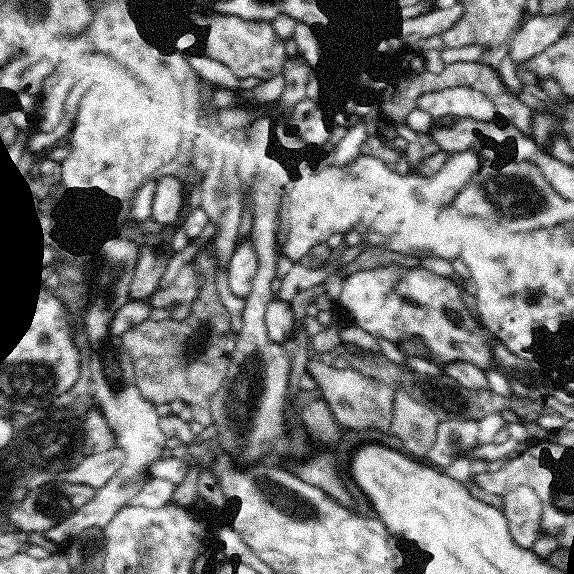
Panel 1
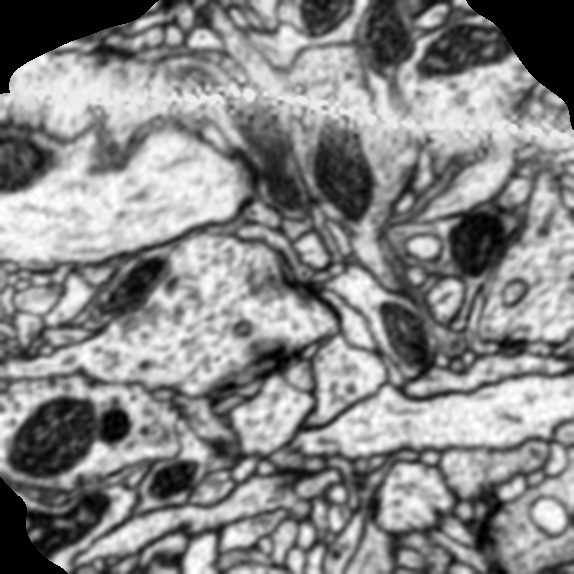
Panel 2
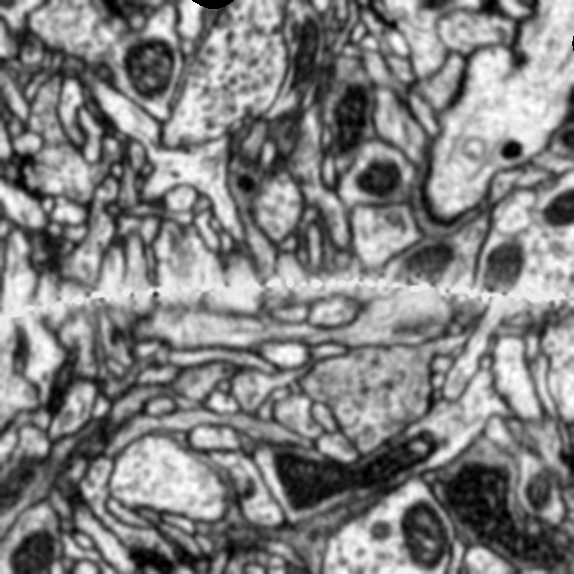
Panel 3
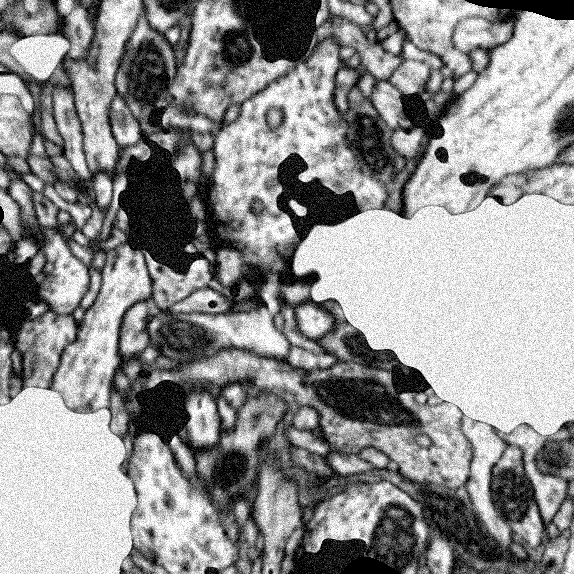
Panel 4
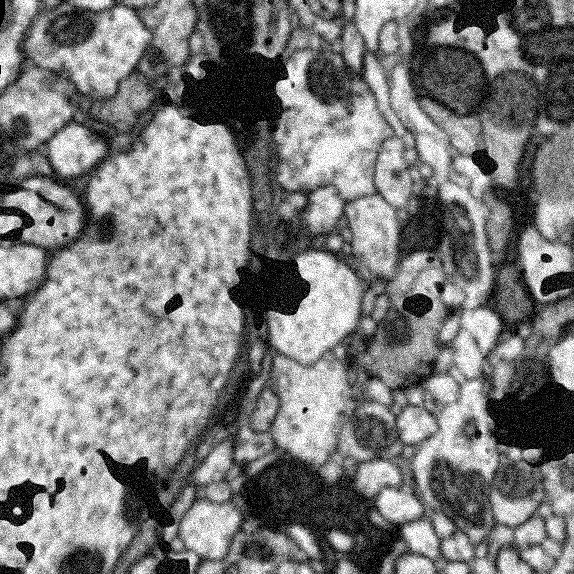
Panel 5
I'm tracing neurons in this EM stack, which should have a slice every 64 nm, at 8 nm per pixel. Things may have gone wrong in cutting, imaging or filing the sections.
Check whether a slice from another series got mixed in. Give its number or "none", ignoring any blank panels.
5

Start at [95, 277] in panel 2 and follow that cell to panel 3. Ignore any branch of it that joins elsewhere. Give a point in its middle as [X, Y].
[381, 175]

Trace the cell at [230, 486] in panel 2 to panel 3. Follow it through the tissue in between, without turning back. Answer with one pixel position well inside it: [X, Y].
[136, 151]

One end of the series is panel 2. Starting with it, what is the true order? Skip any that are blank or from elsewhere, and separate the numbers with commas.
2, 4, 1, 3

